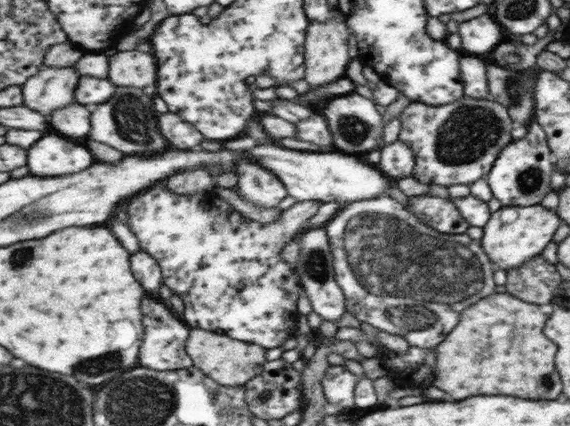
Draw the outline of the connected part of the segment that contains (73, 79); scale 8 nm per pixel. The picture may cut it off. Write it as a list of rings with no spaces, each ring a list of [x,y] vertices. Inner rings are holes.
[[[42,65],[40,71],[22,86],[24,105],[50,118],[56,109],[75,102],[80,78],[76,67]]]

